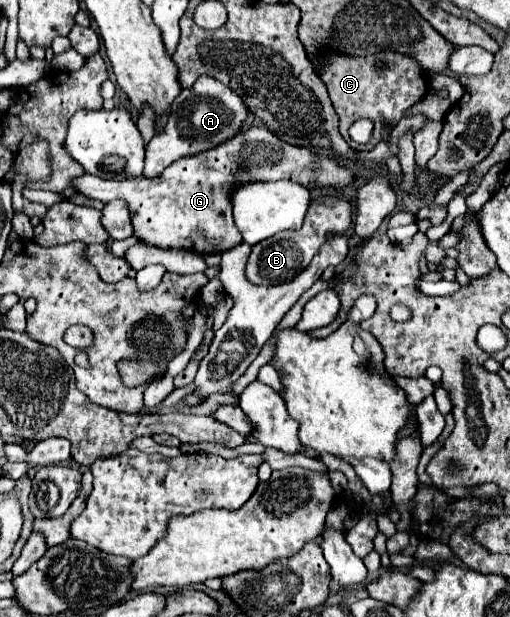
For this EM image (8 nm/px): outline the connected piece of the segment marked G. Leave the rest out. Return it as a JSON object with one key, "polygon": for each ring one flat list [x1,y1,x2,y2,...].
{"polygon":[[251,127,217,149,209,149,191,157,177,159,155,179,101,179,85,173,73,185,89,199,103,203,123,199,131,213,133,233,139,241,161,249,185,249,195,253,223,253,241,243,241,233,231,219,231,203,227,199,231,183,295,179,313,187,345,187,353,181,353,173,339,167,335,159,321,159,309,149,293,147,263,127]]}

